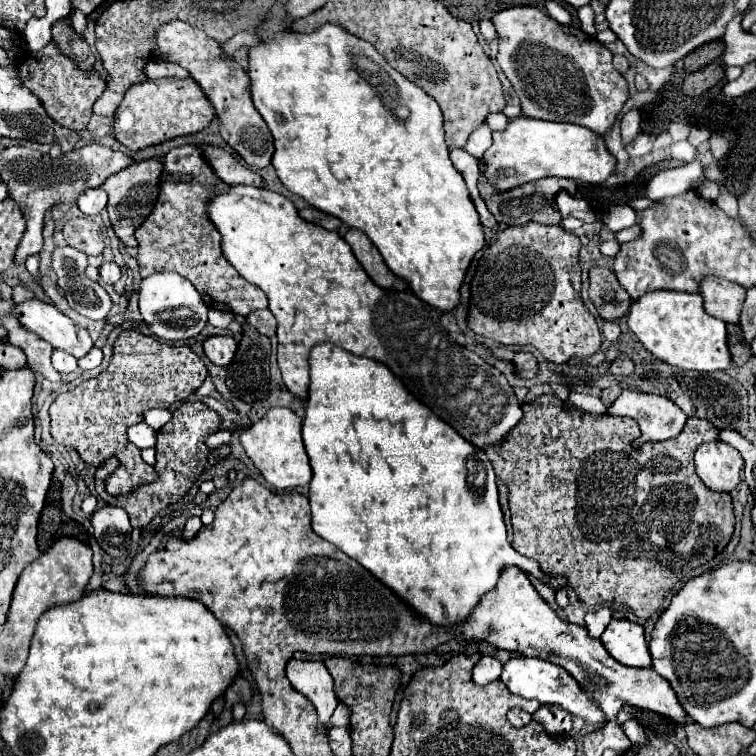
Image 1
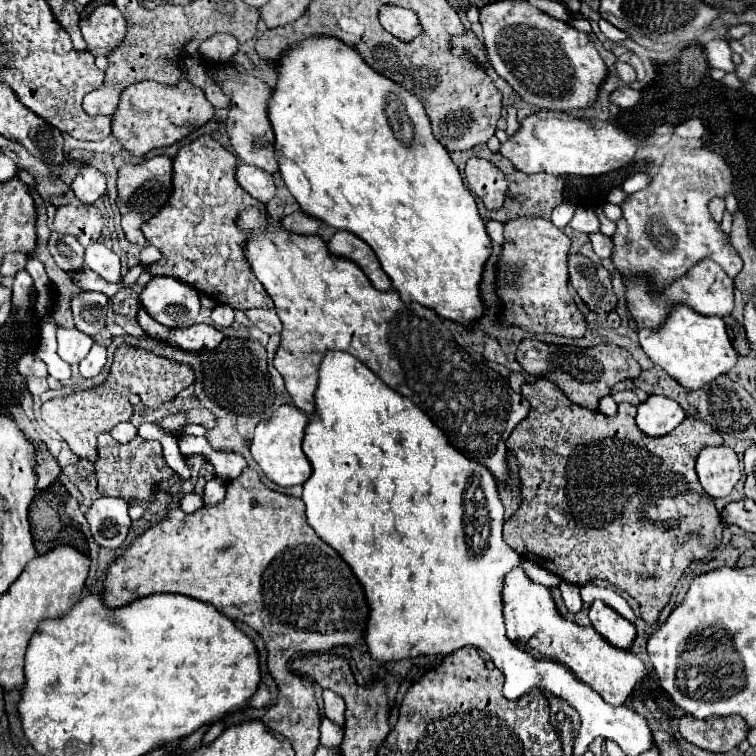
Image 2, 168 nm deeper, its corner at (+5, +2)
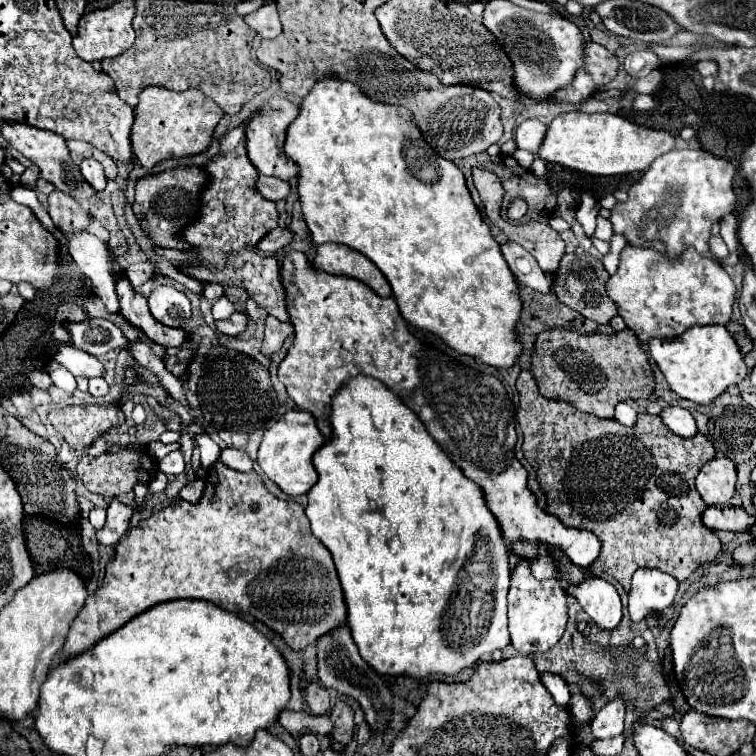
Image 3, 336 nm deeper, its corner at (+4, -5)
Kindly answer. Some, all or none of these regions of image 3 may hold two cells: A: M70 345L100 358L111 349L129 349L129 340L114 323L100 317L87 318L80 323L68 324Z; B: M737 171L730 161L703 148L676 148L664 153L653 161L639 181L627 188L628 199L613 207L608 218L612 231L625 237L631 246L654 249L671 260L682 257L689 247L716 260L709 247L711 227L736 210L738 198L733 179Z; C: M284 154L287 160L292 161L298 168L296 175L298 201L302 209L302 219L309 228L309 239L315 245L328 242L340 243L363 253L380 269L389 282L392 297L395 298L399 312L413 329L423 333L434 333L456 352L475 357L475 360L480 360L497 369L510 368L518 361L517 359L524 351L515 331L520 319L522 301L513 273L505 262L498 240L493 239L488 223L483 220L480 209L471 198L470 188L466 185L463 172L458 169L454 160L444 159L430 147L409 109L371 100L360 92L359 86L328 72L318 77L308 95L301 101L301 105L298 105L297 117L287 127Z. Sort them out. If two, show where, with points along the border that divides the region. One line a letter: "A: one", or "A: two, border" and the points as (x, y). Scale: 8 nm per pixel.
A: one
B: one
C: one

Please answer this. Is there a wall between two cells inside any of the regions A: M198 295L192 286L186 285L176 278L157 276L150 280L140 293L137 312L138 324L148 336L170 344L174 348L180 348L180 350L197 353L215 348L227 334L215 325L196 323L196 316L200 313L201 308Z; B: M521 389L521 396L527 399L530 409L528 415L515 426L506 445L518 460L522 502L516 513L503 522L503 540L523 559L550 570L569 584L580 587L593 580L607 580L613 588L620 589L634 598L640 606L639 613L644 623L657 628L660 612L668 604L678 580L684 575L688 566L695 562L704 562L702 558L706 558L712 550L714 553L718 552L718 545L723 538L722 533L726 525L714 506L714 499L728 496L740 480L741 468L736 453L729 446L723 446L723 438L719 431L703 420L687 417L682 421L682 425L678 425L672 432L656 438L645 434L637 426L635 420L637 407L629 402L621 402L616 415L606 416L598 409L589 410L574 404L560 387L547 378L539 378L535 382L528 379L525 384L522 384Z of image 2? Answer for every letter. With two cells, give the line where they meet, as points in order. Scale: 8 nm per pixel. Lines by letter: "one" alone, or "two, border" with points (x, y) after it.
A: two, border (139, 305), (163, 325), (175, 327), (196, 323)
B: two, border (722, 446), (704, 447), (698, 453), (694, 464), (699, 484), (713, 499)

